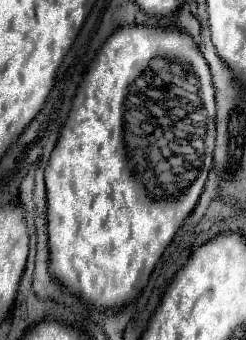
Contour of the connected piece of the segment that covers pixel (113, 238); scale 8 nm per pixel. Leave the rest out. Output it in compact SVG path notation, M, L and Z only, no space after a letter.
M144 25L134 27L122 27L118 29L100 49L92 65L88 67L88 73L84 75L84 81L80 83L68 121L62 127L60 139L56 143L56 149L52 151L50 165L46 167L46 193L48 193L48 247L50 247L50 273L70 289L70 293L82 297L84 301L92 303L94 307L114 309L120 305L126 305L132 301L148 283L150 273L154 271L158 259L162 257L164 249L174 239L176 231L184 223L184 219L192 213L196 207L200 193L204 189L204 183L208 179L210 167L212 167L212 153L214 153L214 87L212 87L212 75L208 69L208 63L204 61L202 53L198 51L196 43L188 33L182 33L178 29L154 29Z

